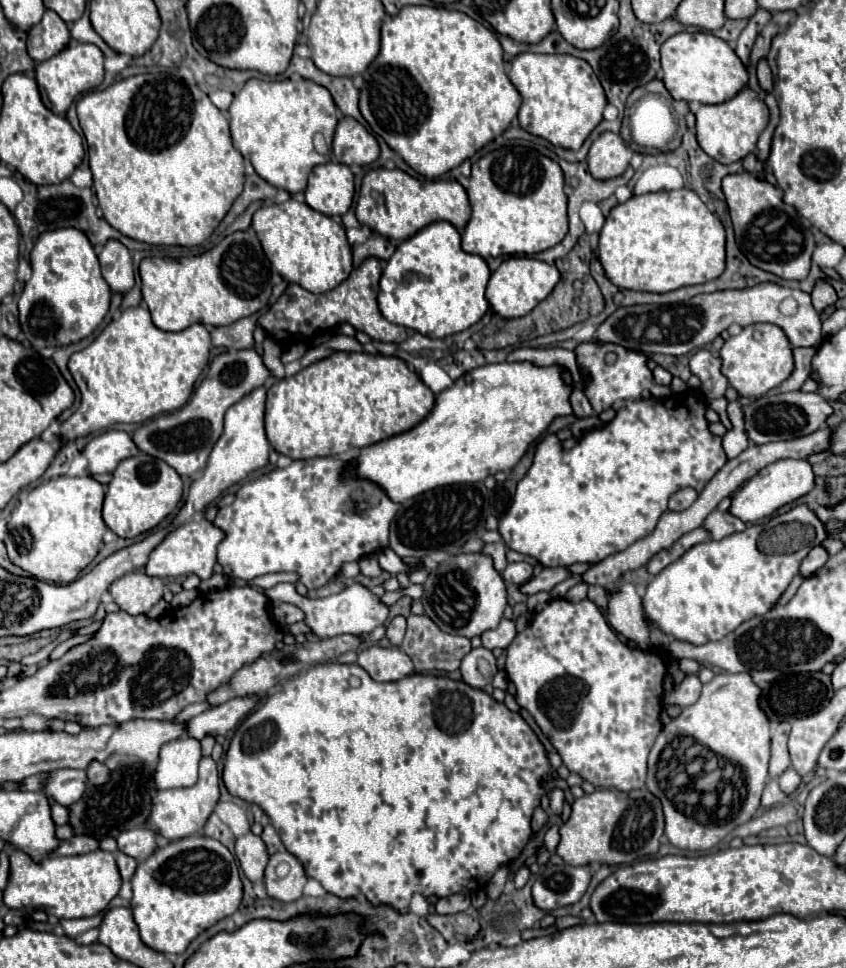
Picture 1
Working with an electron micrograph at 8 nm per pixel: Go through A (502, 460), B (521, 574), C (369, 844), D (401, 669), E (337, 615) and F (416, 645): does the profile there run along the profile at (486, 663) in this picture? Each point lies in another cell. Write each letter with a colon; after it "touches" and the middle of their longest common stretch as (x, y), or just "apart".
A: apart
B: apart
C: touches (471, 685)
D: apart
E: apart
F: touches (463, 657)

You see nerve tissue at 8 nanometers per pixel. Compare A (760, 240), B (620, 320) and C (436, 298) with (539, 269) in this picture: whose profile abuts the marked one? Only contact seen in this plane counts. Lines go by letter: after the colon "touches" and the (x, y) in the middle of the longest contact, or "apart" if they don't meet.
A: apart
B: apart
C: touches (485, 292)

